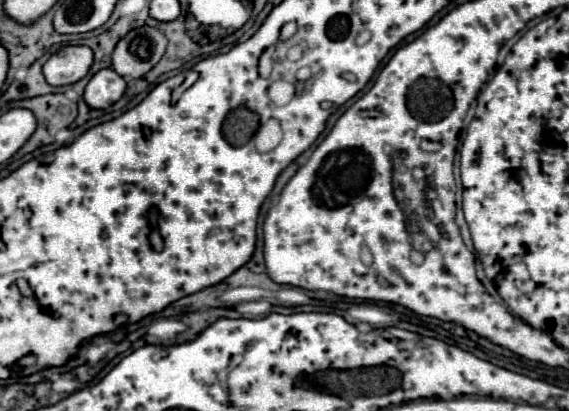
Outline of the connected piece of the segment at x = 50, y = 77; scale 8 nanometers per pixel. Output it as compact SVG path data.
M63 46L43 66L45 80L51 86L69 86L87 76L93 64L89 46Z

